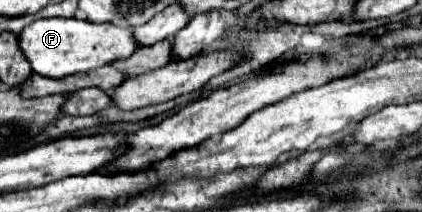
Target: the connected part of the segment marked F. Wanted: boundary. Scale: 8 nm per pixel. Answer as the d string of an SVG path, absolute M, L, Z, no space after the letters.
M37 19L23 33L19 33L19 49L23 55L27 55L27 61L33 69L33 73L39 73L43 77L59 79L75 73L85 73L91 69L97 69L101 65L113 63L117 59L129 57L135 51L135 43L131 39L133 29L121 29L111 23L89 23L85 19Z

